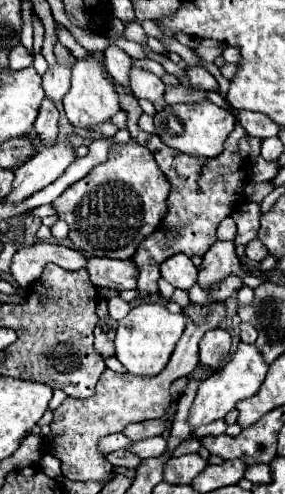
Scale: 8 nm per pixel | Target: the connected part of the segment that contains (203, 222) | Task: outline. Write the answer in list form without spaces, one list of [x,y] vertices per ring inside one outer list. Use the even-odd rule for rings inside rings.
[[[114,82],[114,86],[116,86],[118,98],[120,98],[120,108],[128,116],[126,124],[128,124],[128,132],[130,132],[132,140],[146,146],[154,154],[160,170],[166,174],[166,178],[170,180],[170,186],[172,186],[170,196],[168,196],[168,212],[158,226],[158,230],[162,234],[158,234],[158,230],[156,230],[152,236],[146,236],[132,258],[140,268],[138,290],[142,292],[142,296],[146,296],[146,294],[158,292],[156,282],[160,278],[160,264],[168,256],[174,256],[178,252],[188,254],[188,256],[194,256],[194,254],[204,256],[204,252],[208,252],[210,246],[216,242],[218,224],[226,216],[230,216],[238,204],[244,202],[244,186],[248,184],[248,166],[240,158],[238,142],[240,142],[240,138],[246,136],[246,130],[236,122],[236,128],[226,138],[224,152],[218,154],[214,160],[186,156],[184,152],[178,152],[178,150],[166,146],[156,134],[144,132],[138,126],[138,118],[142,116],[142,108],[140,108],[138,100],[130,92],[130,88],[124,88],[118,82]]]

